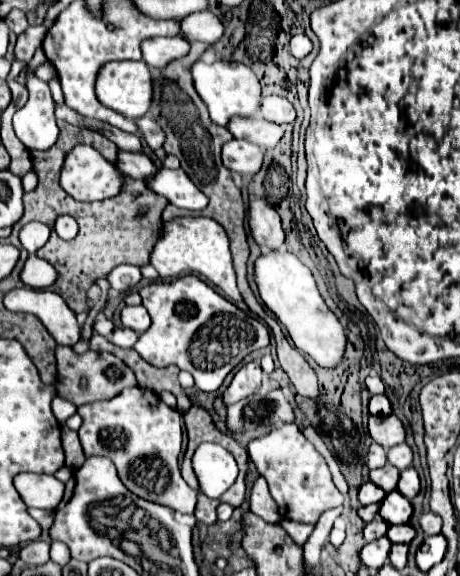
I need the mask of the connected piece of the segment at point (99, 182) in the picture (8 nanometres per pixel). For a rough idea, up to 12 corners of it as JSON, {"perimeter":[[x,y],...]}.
{"perimeter":[[73,146],[61,188],[79,202],[117,196],[127,174],[93,146]]}

